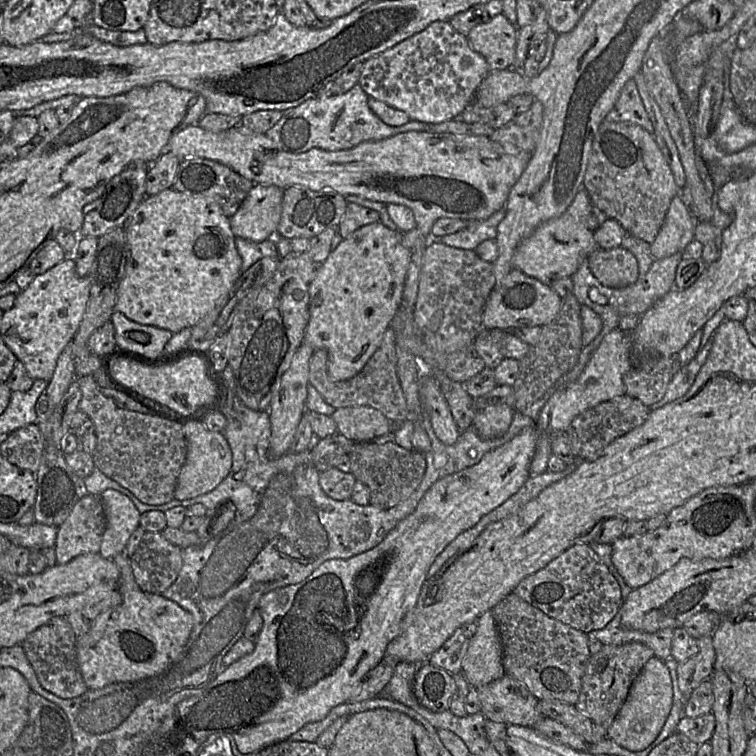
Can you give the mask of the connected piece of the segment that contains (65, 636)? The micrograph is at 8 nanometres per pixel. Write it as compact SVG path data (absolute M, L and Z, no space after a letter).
M60 616L36 629L21 643L41 686L60 698L76 698L89 690L77 662L77 639L66 616Z

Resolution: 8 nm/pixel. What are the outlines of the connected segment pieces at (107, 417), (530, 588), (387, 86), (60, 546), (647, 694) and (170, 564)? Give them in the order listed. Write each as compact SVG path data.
M93 375L78 377L78 381L81 389L79 411L92 421L97 439L93 454L95 467L145 504L161 505L172 501L178 475L186 460L187 444L183 433L186 423L177 418L159 416L151 411L149 414L143 414L118 407L112 399L103 394Z
M589 544L570 547L544 568L524 578L512 593L547 616L585 633L604 628L617 615L625 598L612 568L602 561Z
M436 21L423 31L366 60L358 84L369 97L406 112L412 120L437 124L459 119L470 107L489 71L485 58L471 48L466 36L458 33L448 21Z
M87 494L57 527L53 547L56 564L65 564L83 554L98 553L105 529L106 517L100 498Z
M657 658L649 659L633 681L629 693L606 731L606 736L630 751L642 751L660 734L673 705L673 683L666 663Z
M146 532L129 561L134 579L141 590L161 594L177 579L183 564L182 549L171 544L160 532Z

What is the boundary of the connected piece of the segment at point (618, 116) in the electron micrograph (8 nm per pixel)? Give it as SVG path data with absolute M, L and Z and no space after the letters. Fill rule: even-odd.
M635 78L629 80L612 108L606 115L607 122L630 122L652 132L652 123L645 110Z

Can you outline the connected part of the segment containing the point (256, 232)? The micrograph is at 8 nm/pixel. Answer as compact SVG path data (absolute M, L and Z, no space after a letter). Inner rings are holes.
M255 184L230 219L235 237L262 242L276 236L282 211L284 189Z

